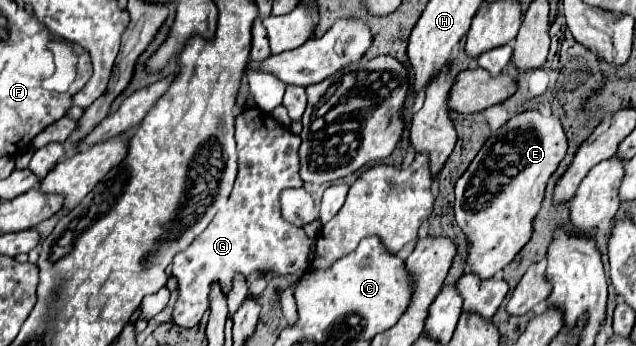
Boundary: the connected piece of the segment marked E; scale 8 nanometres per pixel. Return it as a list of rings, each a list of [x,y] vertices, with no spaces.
[[[528,110],[512,116],[498,128],[456,182],[456,222],[470,242],[468,266],[480,278],[492,278],[526,246],[546,184],[564,156],[566,134],[560,118]]]

